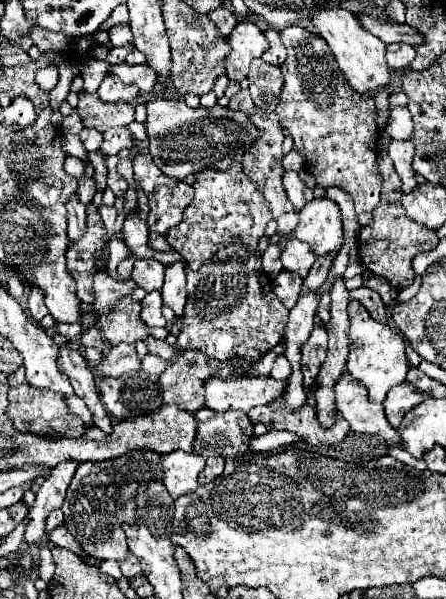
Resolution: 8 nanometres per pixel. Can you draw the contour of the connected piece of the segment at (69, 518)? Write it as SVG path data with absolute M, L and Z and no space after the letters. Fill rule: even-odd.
M131 450L129 454L111 460L79 464L61 508L65 514L63 526L91 558L115 562L127 560L129 546L121 524L137 526L137 490L149 486L149 482L161 482L161 458L163 454L157 452Z

